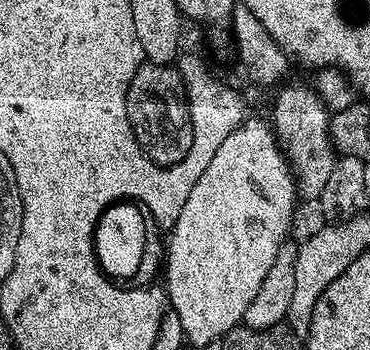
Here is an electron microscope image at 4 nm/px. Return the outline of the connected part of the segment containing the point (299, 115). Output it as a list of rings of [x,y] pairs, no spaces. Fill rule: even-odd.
[[[309,84],[285,85],[277,90],[279,93],[274,101],[272,128],[278,138],[278,144],[282,146],[282,152],[286,154],[286,160],[290,163],[297,196],[316,199],[328,184],[328,175],[332,175],[332,167],[336,160],[334,144],[330,142],[332,114],[318,96],[316,89]]]

